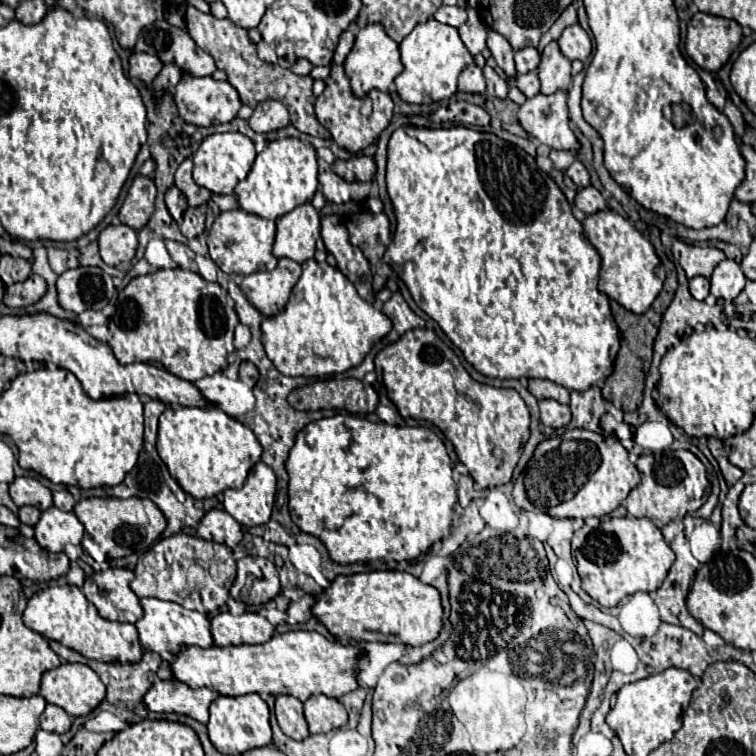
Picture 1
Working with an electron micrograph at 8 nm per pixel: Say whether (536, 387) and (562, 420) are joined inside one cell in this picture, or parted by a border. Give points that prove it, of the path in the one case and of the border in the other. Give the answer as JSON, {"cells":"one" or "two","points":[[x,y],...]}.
{"cells":"two","points":[[538,401],[542,399],[555,399],[556,401],[558,401],[558,403],[569,404]]}

